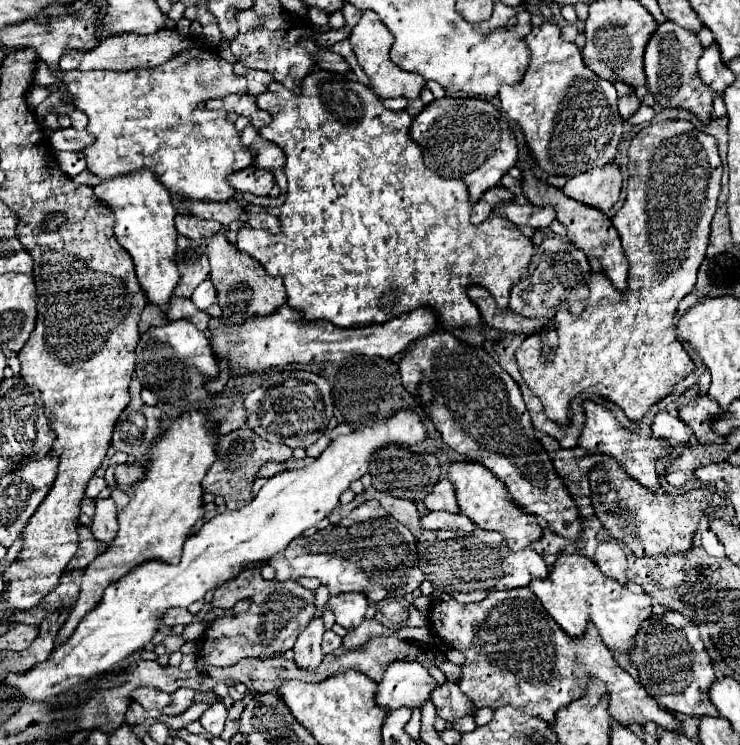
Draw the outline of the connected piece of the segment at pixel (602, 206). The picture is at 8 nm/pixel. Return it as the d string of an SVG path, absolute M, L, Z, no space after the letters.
M611 162L603 168L595 168L591 172L569 178L563 186L563 194L601 212L609 212L613 204L619 200L621 184L621 170L617 164Z

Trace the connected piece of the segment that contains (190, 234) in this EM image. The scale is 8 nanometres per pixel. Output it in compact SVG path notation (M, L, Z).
M177 216L175 226L177 226L177 232L181 236L187 236L191 240L201 240L201 238L207 238L207 236L213 236L213 234L221 232L219 222L199 220L197 216Z

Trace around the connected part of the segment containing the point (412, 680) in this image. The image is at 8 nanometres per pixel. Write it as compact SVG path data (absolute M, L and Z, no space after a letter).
M395 662L395 664L389 664L387 670L385 670L385 676L383 680L379 682L379 690L377 690L377 704L381 708L387 708L387 710L397 710L401 706L405 708L423 708L423 704L431 698L431 692L435 690L437 682L431 678L431 674L419 664L419 662Z

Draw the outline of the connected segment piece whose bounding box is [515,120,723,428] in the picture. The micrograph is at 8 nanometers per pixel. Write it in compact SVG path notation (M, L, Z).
M669 120L651 124L633 138L629 148L627 200L613 218L629 262L627 290L617 292L603 272L593 274L589 278L591 294L583 314L575 318L567 308L557 312L559 346L553 360L543 360L541 356L541 334L525 338L515 352L525 384L541 400L547 418L561 428L567 428L571 422L571 400L581 392L607 398L617 404L629 420L641 422L653 404L669 396L673 386L695 370L693 360L675 334L673 318L679 302L693 290L697 270L705 258L709 224L717 210L717 198L721 192L721 172L723 168L715 138L697 132L691 122Z

